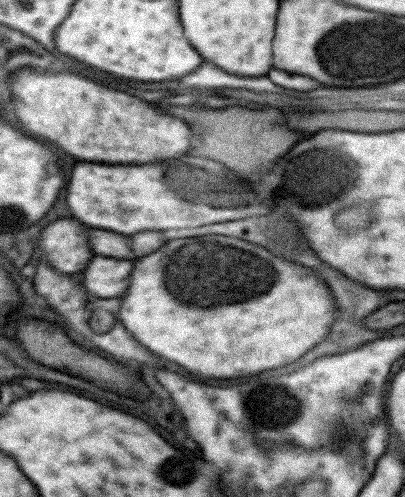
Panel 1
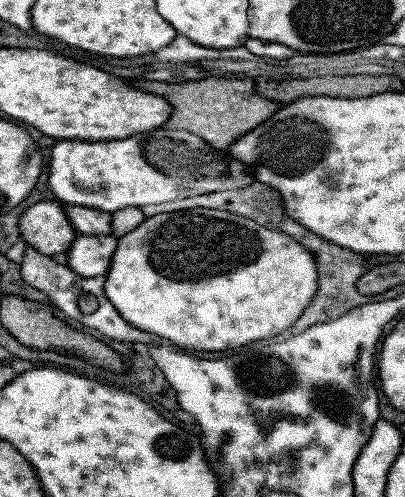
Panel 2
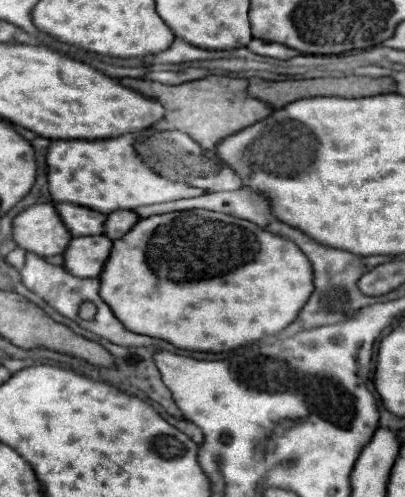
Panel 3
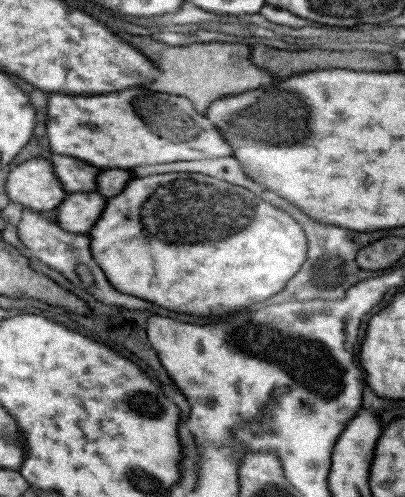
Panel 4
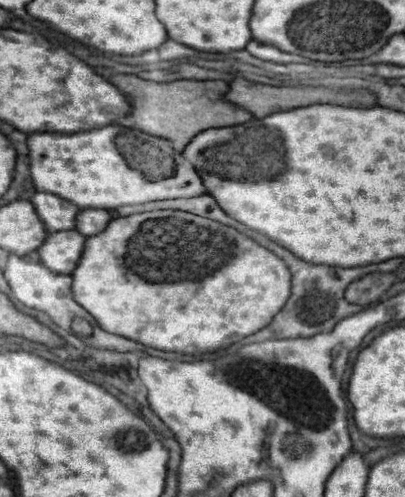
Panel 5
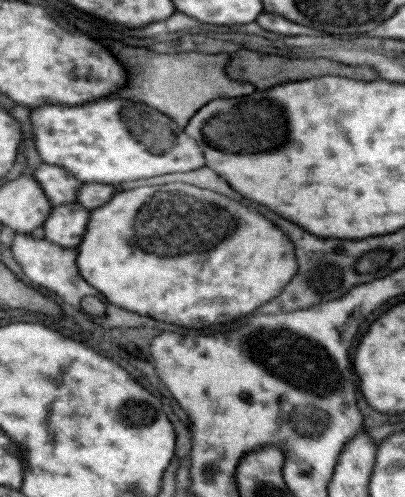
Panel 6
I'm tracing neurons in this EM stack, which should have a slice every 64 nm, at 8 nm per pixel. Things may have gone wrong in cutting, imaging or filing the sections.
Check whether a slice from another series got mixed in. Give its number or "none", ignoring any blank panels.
none

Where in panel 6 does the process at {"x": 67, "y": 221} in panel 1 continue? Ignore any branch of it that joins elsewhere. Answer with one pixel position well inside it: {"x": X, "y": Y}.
{"x": 21, "y": 206}

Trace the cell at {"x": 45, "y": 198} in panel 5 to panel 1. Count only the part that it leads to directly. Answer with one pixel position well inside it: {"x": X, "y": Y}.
{"x": 106, "y": 244}

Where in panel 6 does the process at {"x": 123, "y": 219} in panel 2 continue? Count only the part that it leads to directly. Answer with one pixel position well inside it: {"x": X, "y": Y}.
{"x": 91, "y": 196}

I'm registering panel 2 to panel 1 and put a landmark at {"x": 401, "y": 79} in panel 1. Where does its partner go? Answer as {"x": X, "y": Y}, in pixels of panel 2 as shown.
{"x": 378, "y": 42}

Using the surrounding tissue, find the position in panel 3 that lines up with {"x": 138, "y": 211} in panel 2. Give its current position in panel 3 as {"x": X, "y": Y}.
{"x": 138, "y": 211}

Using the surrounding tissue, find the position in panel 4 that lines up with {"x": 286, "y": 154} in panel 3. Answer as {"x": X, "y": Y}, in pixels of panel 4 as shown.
{"x": 290, "y": 123}

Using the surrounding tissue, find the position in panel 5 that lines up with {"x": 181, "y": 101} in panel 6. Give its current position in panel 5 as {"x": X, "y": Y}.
{"x": 172, "y": 129}

